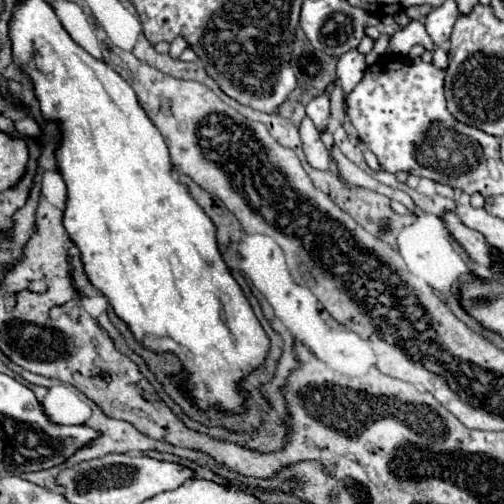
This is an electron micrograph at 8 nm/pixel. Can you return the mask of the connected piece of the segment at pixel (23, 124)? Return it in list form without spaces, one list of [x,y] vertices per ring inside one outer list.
[[[34,118],[16,120],[16,130],[18,130],[20,134],[24,134],[24,136],[32,136],[32,138],[40,136],[40,128],[38,128],[38,124],[34,122]]]

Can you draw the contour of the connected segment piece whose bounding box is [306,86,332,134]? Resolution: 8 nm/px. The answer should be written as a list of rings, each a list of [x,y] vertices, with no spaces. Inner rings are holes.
[[[332,86],[318,98],[314,98],[308,108],[306,108],[306,114],[308,118],[312,118],[314,126],[318,128],[318,132],[322,134],[326,128],[328,128],[328,120],[330,120],[330,100],[328,100],[328,94],[330,94]]]

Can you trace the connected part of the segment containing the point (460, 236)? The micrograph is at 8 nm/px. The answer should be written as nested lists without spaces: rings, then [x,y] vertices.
[[[444,212],[442,220],[448,232],[452,232],[452,236],[458,240],[458,244],[464,248],[464,252],[472,262],[480,266],[492,266],[492,248],[484,240],[484,236],[480,236],[480,232],[466,228],[456,216],[456,212]]]

